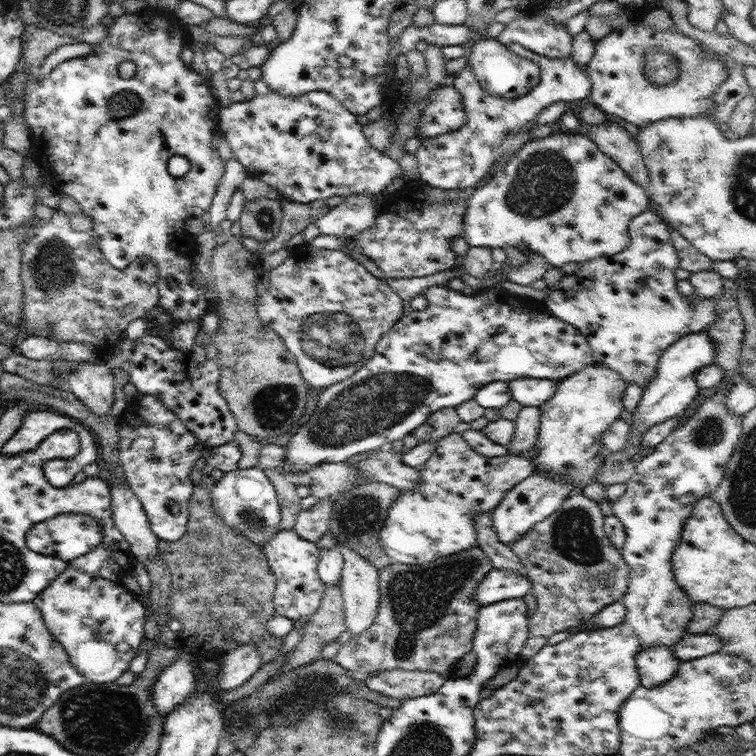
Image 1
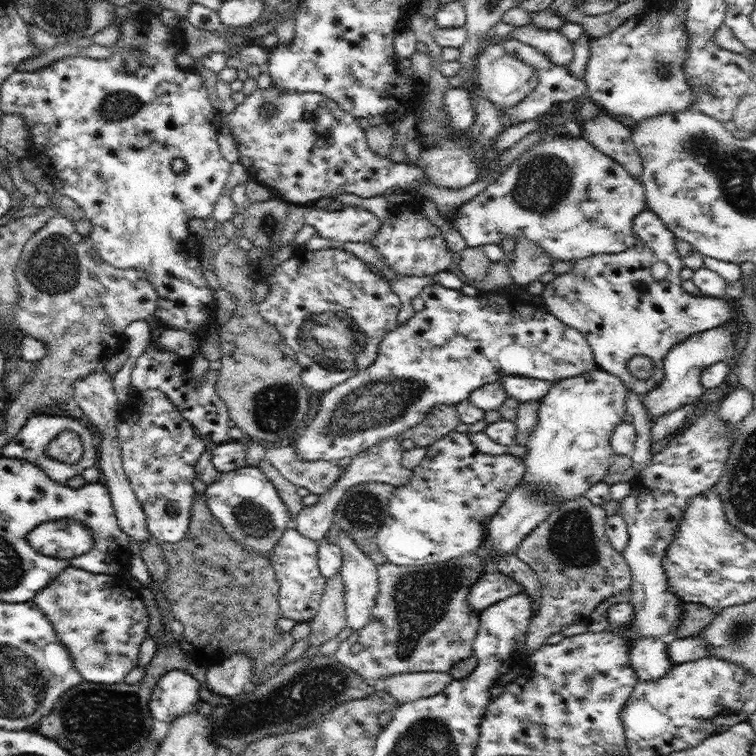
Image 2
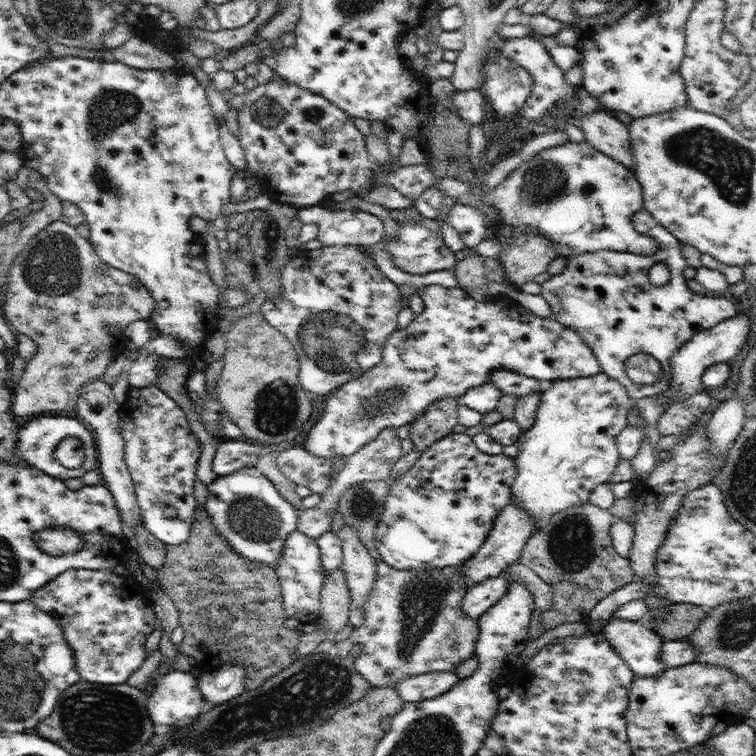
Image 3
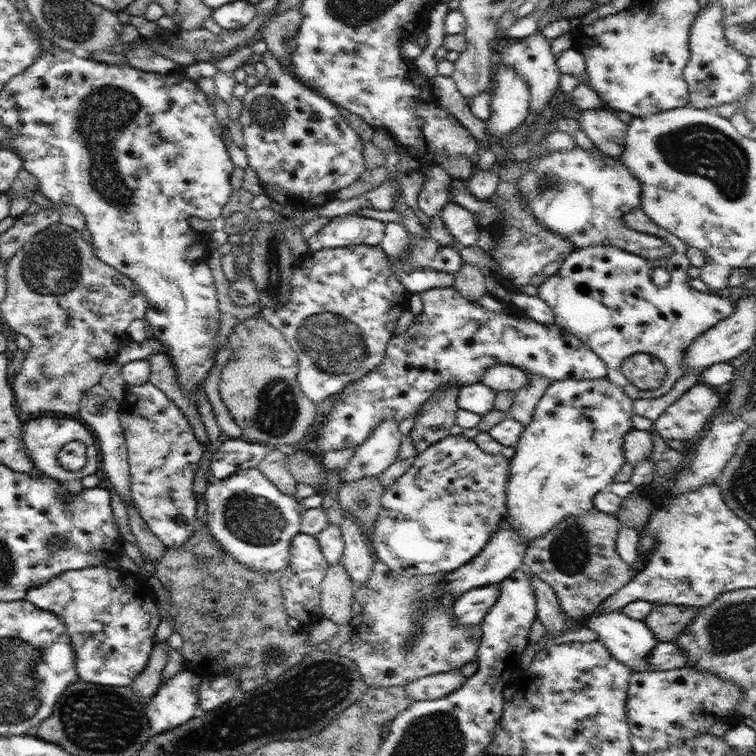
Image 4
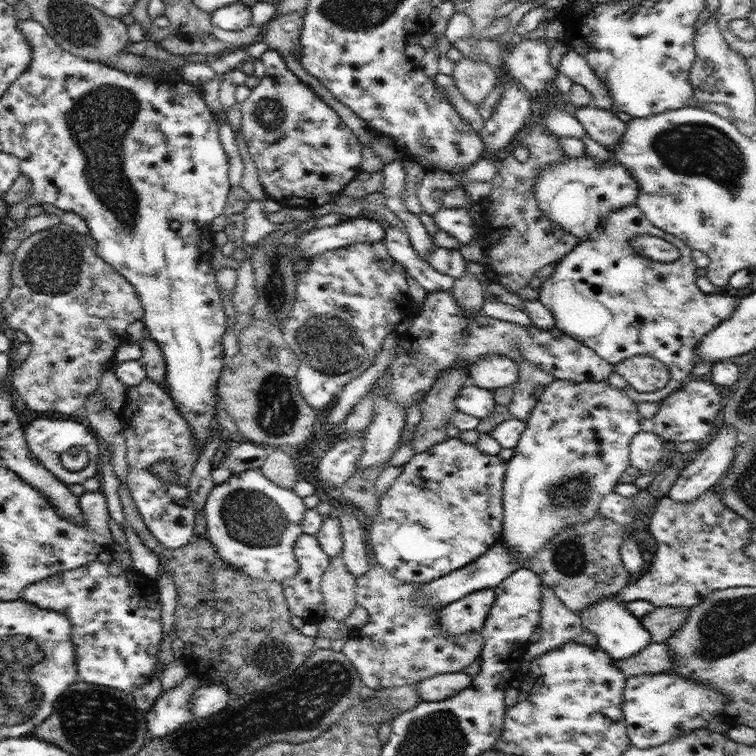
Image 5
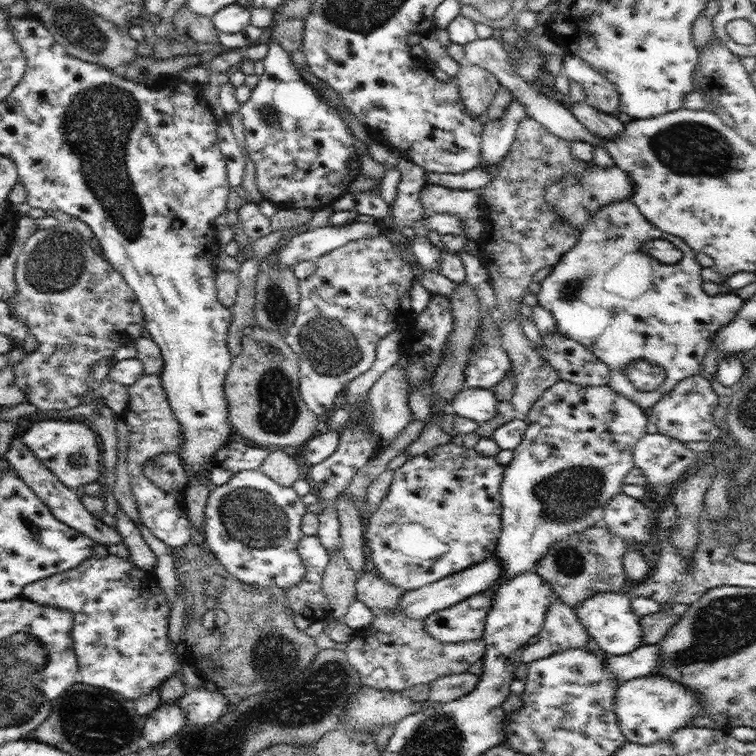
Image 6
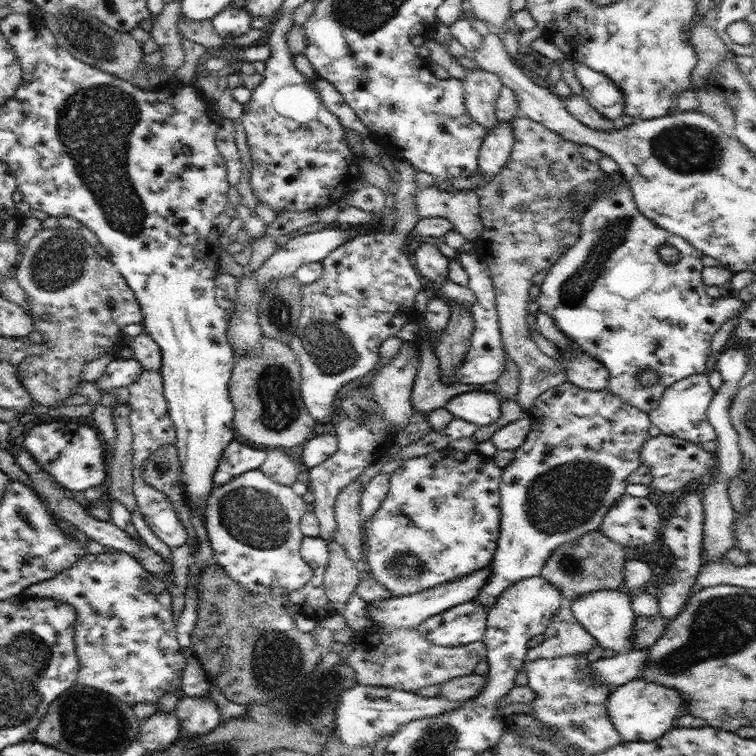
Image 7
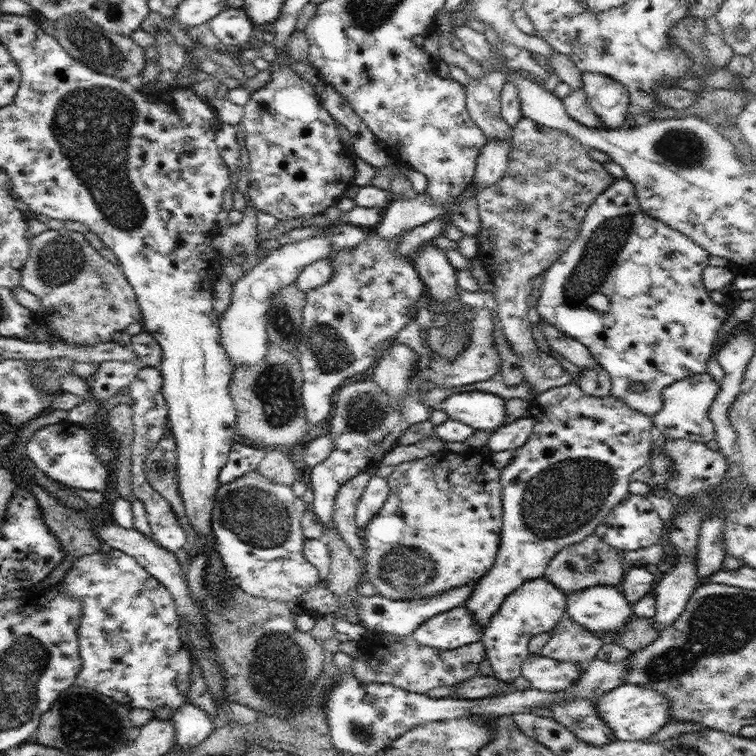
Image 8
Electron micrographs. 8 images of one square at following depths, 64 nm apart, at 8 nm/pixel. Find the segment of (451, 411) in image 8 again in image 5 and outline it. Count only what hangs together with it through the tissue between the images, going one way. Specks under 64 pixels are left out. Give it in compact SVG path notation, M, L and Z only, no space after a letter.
M467 383L455 398L457 411L482 419L489 416L496 406L492 390Z

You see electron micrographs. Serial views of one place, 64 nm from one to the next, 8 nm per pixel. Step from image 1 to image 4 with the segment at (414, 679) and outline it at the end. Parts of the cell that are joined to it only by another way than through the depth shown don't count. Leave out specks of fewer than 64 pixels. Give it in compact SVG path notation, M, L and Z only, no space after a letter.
M459 670L424 676L404 686L410 700L438 700L458 690L466 683L466 676Z

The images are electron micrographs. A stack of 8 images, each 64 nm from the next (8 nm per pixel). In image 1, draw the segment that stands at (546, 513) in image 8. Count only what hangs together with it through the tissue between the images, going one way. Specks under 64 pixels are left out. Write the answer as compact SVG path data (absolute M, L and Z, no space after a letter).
M593 362L585 366L582 370L573 375L561 379L557 383L554 394L550 397L550 402L544 404L541 410L541 421L537 434L537 441L534 450L537 456L533 459L535 471L549 472L557 474L569 482L573 482L576 492L597 478L599 468L602 468L608 450L602 444L603 434L620 418L623 410L622 399L626 390L627 382L615 370L610 370L607 366L599 362Z

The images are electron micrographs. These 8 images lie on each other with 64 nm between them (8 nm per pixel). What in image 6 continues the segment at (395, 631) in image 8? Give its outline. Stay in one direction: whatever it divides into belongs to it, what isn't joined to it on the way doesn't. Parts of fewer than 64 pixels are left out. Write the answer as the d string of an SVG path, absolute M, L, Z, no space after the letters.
M493 554L486 558L486 560L483 560L482 563L479 562L470 568L461 569L460 572L454 572L446 578L437 580L432 584L427 584L422 588L406 591L402 595L401 601L398 601L398 609L402 610L402 613L404 613L408 619L424 621L434 612L462 603L464 599L489 589L499 581L502 569L503 566L501 566L499 558Z

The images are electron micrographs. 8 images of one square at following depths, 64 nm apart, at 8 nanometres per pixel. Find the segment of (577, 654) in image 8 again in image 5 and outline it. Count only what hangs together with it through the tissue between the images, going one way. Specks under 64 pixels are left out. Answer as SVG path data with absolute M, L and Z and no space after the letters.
M543 584L542 609L540 609L540 627L542 636L540 641L530 644L523 656L524 661L532 661L538 656L566 643L574 642L585 628L581 624L581 617L576 612L570 612L554 591Z

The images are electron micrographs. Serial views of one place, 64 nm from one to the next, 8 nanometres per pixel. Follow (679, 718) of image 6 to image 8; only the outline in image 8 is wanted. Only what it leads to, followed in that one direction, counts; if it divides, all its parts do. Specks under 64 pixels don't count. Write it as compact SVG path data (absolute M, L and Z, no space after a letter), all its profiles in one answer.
M630 683L600 695L595 707L598 716L614 731L616 739L622 741L646 740L672 719L669 715L669 700L662 693Z

